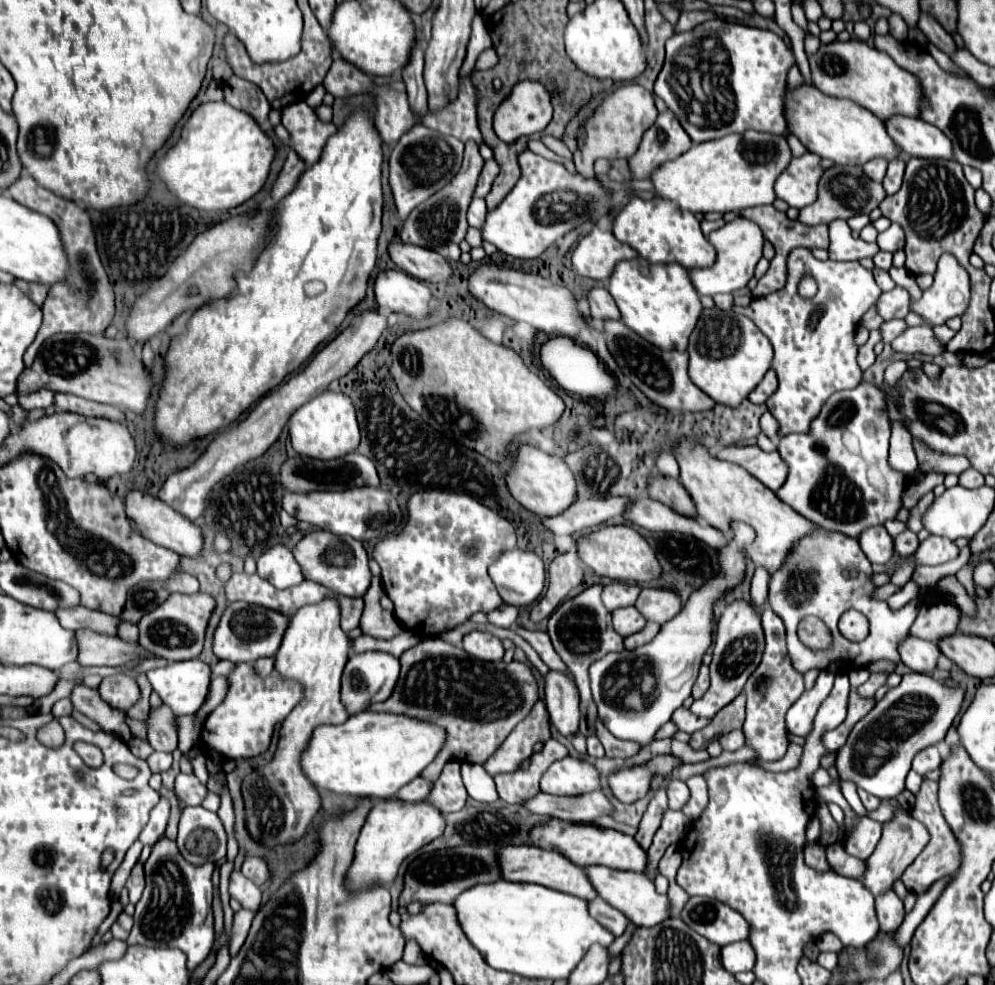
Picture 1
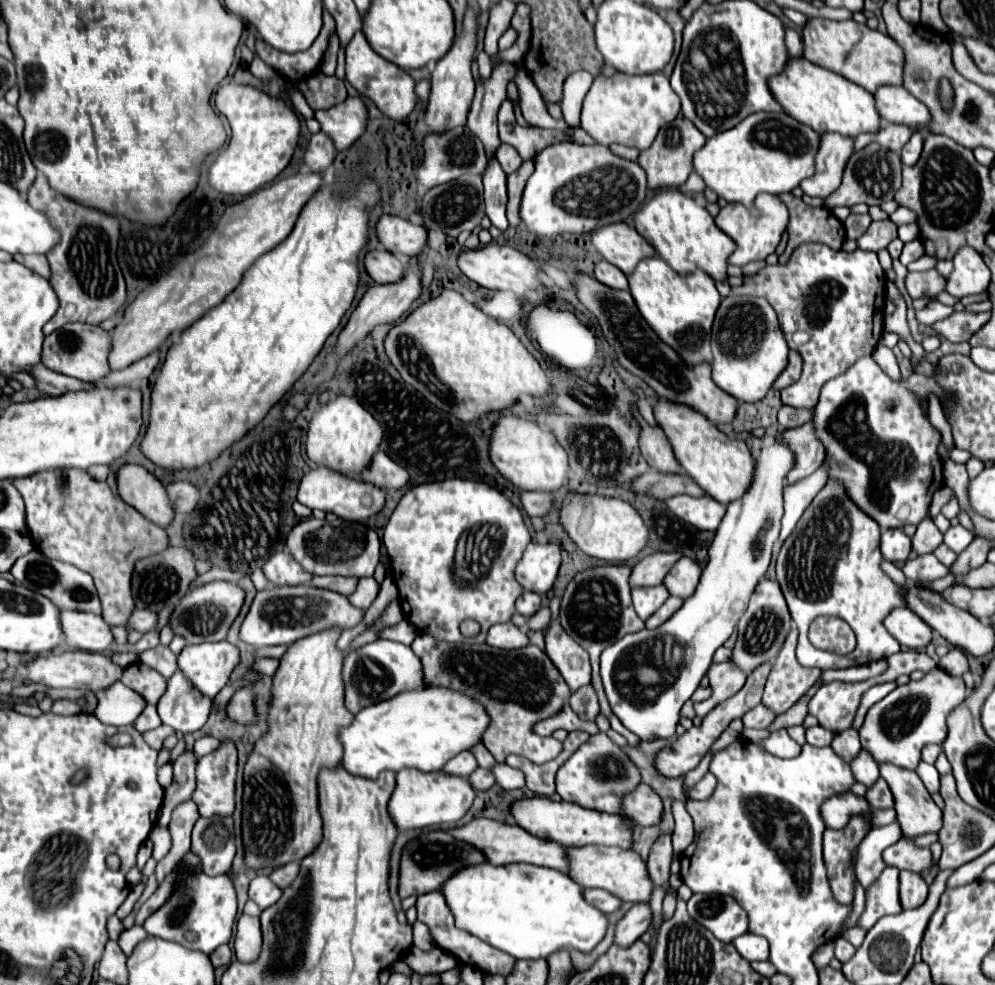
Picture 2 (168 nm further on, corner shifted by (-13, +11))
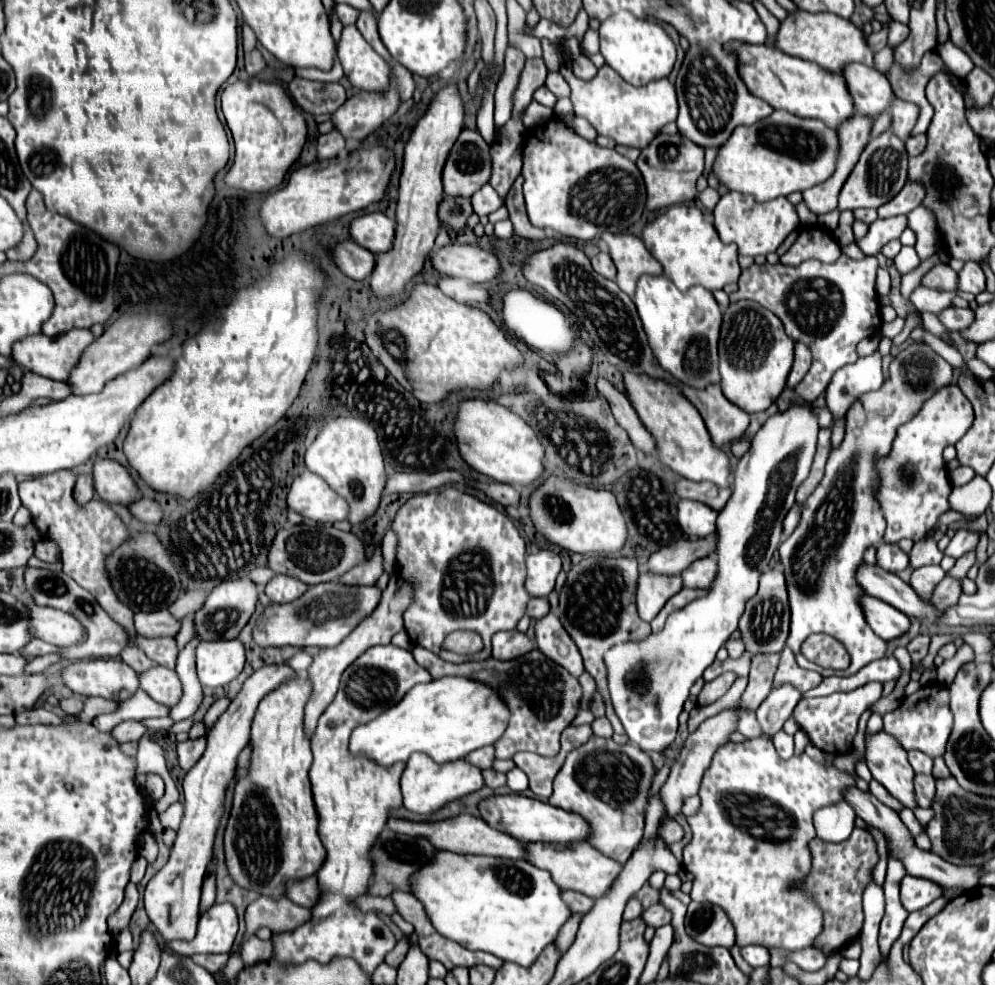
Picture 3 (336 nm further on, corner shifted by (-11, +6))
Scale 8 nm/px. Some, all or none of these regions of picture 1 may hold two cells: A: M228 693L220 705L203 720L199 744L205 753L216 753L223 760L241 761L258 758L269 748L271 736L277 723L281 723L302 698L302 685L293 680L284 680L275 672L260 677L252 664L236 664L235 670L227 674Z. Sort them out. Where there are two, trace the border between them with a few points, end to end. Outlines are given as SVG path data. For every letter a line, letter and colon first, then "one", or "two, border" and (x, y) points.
A: one

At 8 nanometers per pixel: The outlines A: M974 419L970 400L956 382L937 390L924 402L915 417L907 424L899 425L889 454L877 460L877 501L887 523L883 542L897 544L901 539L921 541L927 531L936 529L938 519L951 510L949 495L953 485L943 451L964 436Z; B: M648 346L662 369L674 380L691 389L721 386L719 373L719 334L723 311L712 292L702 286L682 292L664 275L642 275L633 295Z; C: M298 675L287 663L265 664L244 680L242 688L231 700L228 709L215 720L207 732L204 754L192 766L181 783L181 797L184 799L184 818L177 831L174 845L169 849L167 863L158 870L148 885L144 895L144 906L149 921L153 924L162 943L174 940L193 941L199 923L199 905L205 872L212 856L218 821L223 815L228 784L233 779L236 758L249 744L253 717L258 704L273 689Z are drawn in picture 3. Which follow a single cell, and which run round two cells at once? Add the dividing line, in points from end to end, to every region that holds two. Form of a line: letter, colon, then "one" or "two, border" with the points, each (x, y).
A: one
B: one
C: one

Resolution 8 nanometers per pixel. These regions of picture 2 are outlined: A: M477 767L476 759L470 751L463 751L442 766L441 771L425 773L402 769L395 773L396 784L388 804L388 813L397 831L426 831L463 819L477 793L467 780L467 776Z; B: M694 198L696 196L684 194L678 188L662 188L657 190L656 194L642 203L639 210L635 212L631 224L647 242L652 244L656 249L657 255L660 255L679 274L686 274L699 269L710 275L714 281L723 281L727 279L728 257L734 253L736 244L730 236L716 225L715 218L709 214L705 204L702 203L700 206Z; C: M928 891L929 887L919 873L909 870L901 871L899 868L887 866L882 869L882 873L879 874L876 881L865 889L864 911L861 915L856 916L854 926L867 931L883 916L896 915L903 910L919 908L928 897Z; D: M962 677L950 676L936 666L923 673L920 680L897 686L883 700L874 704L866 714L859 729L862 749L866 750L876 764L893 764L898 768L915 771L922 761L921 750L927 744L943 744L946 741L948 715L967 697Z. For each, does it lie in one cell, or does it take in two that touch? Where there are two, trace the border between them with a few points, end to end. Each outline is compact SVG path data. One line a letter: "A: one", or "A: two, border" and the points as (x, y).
A: two, border (441, 771), (454, 775), (466, 779)
B: one
C: two, border (901, 871), (898, 874), (898, 899), (903, 909)
D: one

